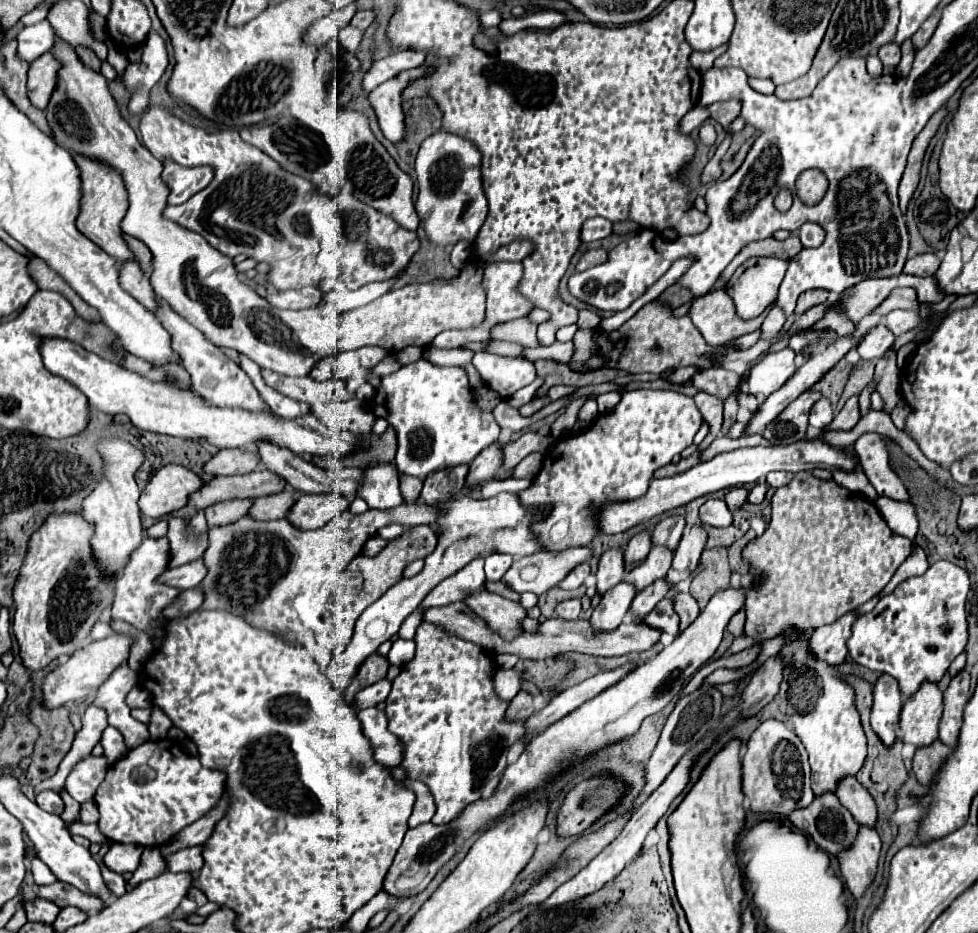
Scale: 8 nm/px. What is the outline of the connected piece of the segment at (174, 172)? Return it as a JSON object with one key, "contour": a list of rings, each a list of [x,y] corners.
{"contour":[[[166,159],[162,179],[166,179],[166,185],[170,187],[168,205],[178,205],[188,201],[194,193],[204,189],[213,177],[214,171],[211,167],[182,167]]]}

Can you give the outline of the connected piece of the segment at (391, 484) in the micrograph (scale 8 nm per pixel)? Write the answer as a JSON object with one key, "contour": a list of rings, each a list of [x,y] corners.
{"contour":[[[378,465],[364,471],[364,483],[358,495],[372,509],[394,509],[402,505],[402,495],[398,489],[398,475],[394,465]]]}

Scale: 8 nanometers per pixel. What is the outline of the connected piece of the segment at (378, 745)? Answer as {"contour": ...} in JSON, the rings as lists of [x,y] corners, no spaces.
{"contour":[[[378,707],[358,711],[364,735],[374,747],[374,757],[386,767],[398,767],[402,763],[402,743],[388,731],[388,717]]]}

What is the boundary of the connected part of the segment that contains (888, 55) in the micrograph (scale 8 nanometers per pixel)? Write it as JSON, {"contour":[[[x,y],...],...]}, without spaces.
{"contour":[[[894,41],[890,45],[882,45],[882,49],[878,51],[878,57],[882,65],[896,67],[900,63],[900,45],[894,45]]]}

